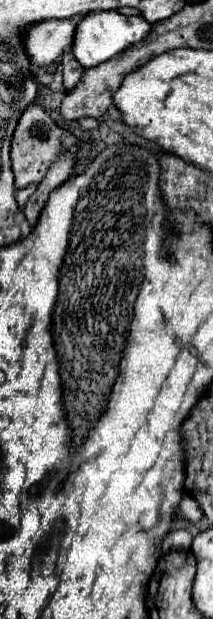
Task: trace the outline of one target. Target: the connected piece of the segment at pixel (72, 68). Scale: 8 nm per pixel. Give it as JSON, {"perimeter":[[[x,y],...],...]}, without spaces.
{"perimeter":[[[65,52],[63,54],[63,80],[65,80],[65,88],[67,90],[71,90],[77,82],[79,82],[79,78],[81,78],[81,74],[83,74],[83,66],[73,58],[73,54],[71,52]]]}

